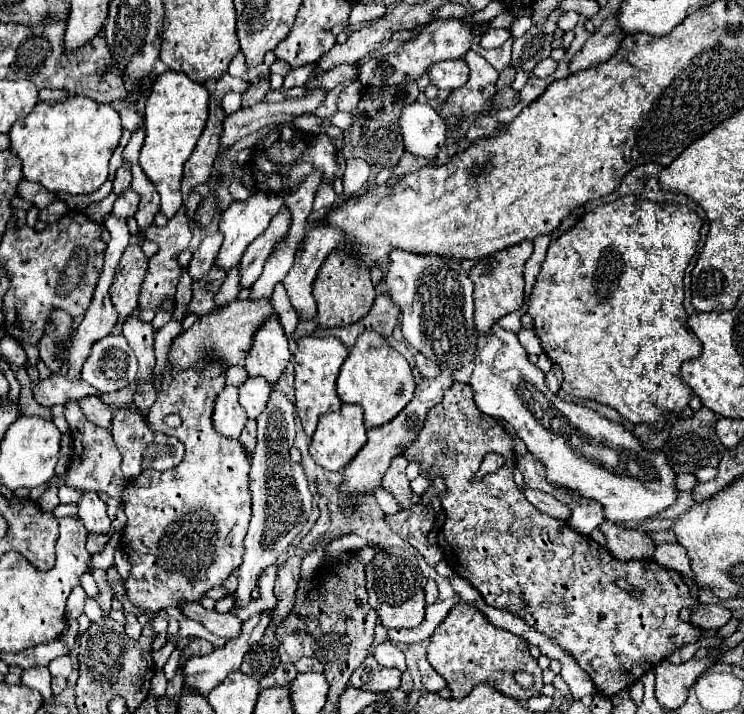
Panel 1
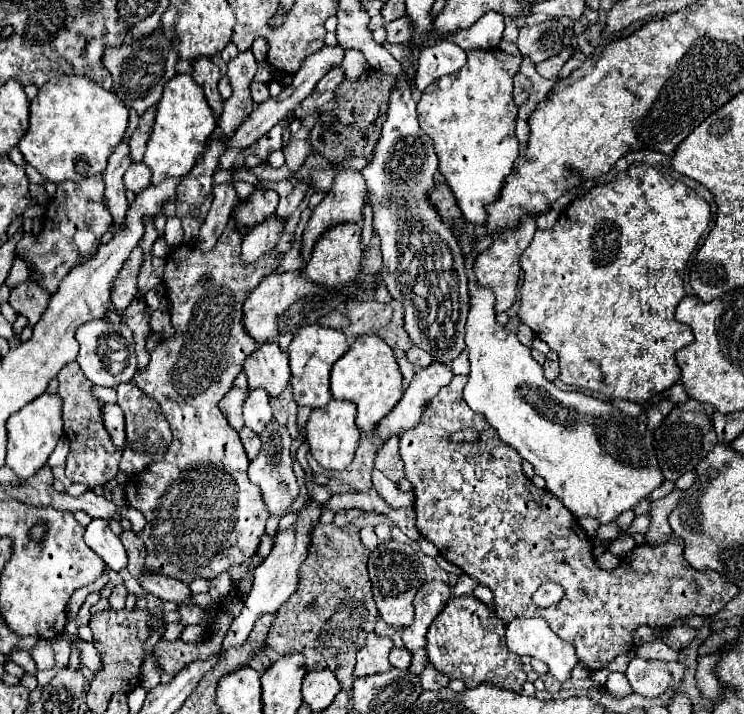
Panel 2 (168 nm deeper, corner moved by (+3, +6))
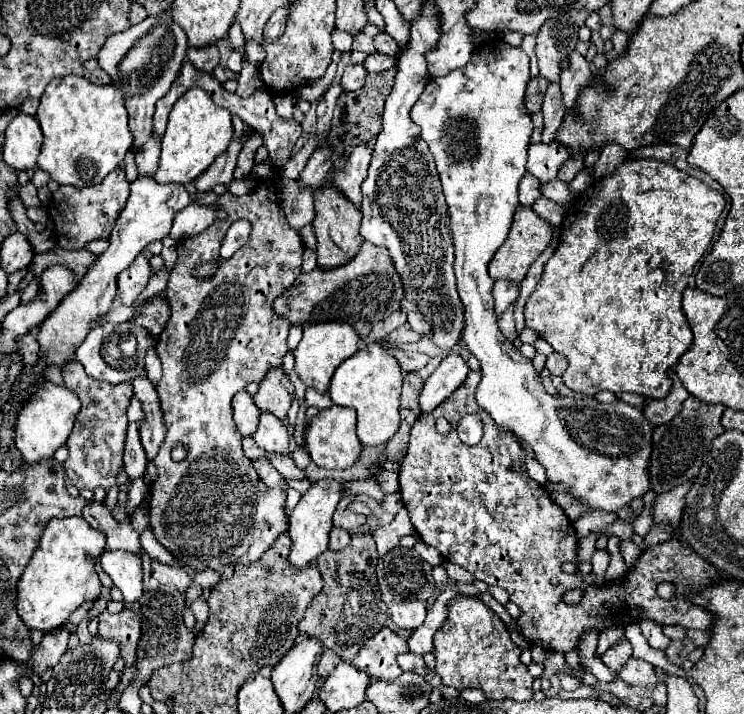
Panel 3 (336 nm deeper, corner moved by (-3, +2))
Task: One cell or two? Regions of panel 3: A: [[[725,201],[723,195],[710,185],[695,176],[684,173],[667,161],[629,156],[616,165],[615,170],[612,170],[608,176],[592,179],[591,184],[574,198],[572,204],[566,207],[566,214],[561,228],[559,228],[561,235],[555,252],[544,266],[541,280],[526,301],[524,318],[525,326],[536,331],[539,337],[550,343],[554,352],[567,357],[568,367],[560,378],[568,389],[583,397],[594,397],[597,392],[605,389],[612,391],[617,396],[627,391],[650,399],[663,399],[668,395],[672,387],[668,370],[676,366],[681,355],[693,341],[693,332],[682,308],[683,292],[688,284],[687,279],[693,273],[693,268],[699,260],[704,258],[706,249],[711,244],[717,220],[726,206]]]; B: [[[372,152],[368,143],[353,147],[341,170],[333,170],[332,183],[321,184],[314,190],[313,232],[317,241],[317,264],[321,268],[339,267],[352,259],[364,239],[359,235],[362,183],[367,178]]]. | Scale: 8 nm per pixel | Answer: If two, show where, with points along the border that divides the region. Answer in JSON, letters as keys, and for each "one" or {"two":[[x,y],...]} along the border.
{"A":"one","B":{"two":[[331,183],[345,196],[359,208]]}}

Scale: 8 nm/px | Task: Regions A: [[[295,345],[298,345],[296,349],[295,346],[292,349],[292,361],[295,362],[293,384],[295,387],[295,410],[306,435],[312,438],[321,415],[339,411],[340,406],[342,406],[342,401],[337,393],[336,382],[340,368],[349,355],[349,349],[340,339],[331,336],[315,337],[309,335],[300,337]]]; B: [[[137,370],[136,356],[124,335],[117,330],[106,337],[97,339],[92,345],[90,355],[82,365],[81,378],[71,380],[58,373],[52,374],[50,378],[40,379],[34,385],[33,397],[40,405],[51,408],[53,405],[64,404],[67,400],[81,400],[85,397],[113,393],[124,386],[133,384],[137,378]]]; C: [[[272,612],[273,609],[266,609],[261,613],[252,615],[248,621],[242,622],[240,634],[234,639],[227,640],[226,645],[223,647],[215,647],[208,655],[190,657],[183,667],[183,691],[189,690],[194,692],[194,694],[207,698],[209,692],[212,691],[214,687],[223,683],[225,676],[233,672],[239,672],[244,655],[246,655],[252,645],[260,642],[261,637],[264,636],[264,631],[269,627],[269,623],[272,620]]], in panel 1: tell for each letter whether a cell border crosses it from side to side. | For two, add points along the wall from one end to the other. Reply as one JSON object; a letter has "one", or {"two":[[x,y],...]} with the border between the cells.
{"A":"one","B":{"two":[[80,378],[93,386],[100,394]]},"C":"one"}

